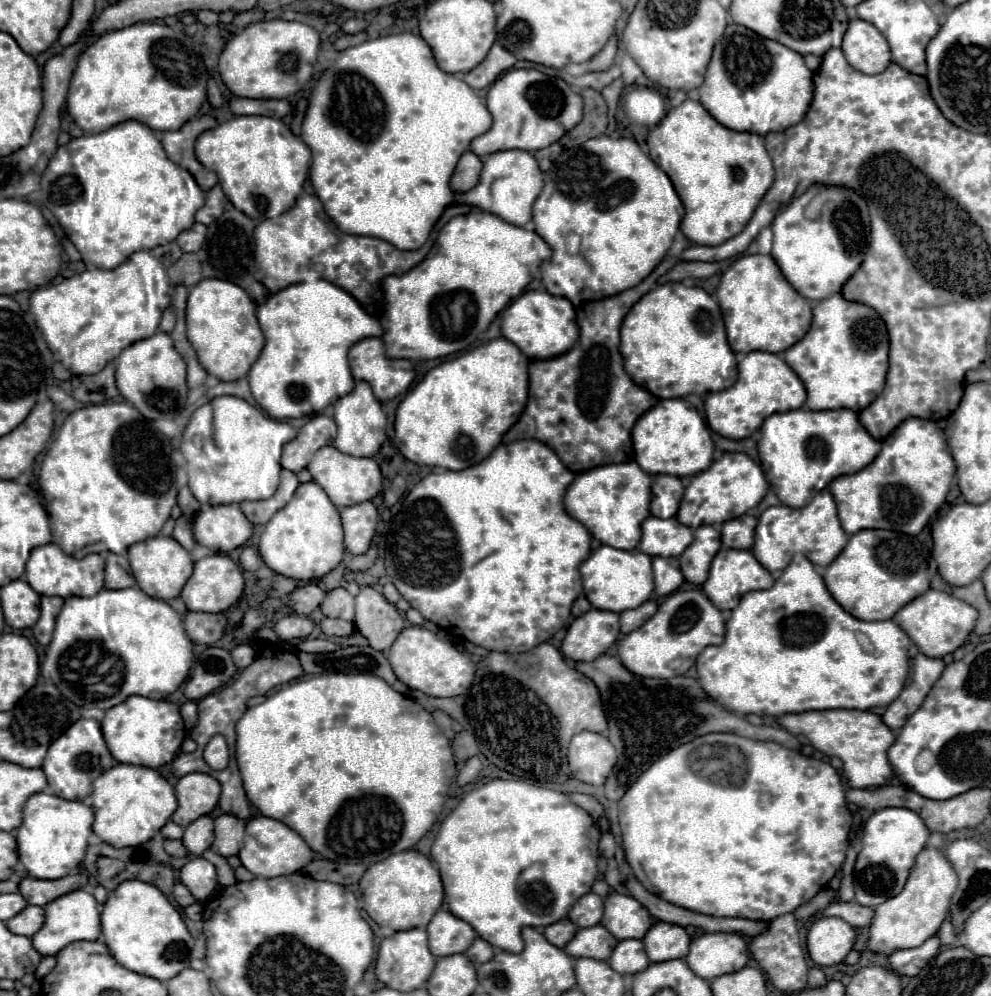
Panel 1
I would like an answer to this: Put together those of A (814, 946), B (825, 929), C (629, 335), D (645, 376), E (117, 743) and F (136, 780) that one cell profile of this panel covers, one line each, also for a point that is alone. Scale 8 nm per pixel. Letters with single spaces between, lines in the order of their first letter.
A B
C D
E
F

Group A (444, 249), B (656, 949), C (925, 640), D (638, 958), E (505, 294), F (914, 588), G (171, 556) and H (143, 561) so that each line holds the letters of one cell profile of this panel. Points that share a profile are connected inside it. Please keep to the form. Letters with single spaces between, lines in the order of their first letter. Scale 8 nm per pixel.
A E
B
C
D
F
G H

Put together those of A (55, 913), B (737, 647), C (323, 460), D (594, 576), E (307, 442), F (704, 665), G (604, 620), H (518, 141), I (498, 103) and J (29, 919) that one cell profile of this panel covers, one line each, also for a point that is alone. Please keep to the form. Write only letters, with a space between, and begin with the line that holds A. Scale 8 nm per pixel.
A
B F
C
D
E
G
H I
J

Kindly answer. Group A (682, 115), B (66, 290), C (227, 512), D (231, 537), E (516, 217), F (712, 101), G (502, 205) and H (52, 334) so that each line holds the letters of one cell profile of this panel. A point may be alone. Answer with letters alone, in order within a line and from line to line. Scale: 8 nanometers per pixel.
A
B H
C D
E G
F

